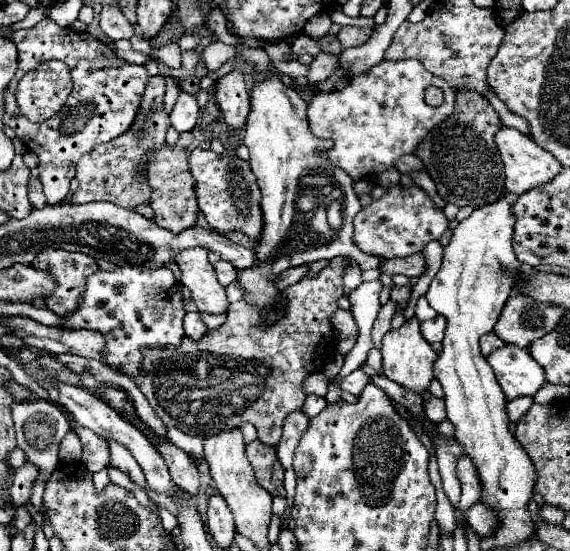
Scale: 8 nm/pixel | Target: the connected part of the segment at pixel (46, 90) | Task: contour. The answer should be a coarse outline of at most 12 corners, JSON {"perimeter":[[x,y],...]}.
{"perimeter":[[50,60],[24,74],[16,102],[30,122],[64,106],[72,78]]}

